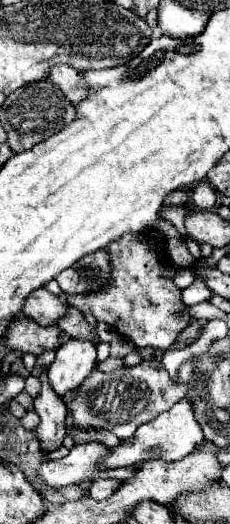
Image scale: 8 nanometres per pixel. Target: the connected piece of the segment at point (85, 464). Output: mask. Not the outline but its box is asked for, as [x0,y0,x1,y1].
[37,442,135,488]

